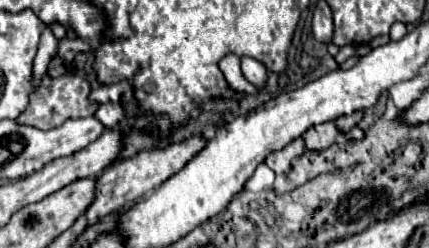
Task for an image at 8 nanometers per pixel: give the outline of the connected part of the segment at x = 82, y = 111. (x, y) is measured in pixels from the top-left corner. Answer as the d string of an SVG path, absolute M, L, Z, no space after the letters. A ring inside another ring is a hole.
M65 73L59 79L51 79L51 77L43 77L41 87L33 89L31 93L31 101L29 107L17 117L17 123L29 123L33 127L41 127L41 129L53 129L61 123L65 123L67 119L77 119L77 117L91 117L97 109L95 103L89 101L89 85L83 77L73 75L73 73Z

